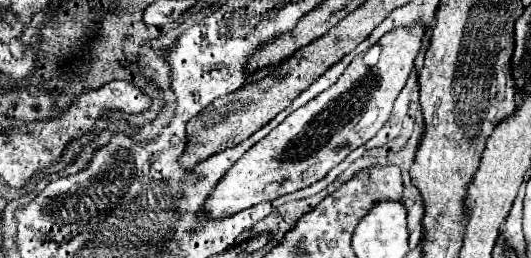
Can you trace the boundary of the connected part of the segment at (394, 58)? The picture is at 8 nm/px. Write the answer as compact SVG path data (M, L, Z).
M415 21L413 27L397 27L397 29L389 31L387 35L383 35L383 39L379 41L383 51L379 55L377 65L369 67L365 63L365 53L357 55L333 87L329 87L327 91L323 91L315 99L311 99L307 105L293 111L267 137L263 137L247 153L243 153L241 159L235 161L229 171L225 171L225 175L219 179L219 185L215 185L211 195L205 199L197 217L203 223L207 223L211 219L225 219L225 217L231 217L231 215L247 209L247 207L253 207L263 201L273 201L281 195L299 191L299 189L323 179L323 175L327 175L329 169L333 169L337 163L341 163L353 149L357 149L359 145L369 141L383 127L383 123L387 121L387 117L391 113L395 97L405 87L405 81L415 67L417 55L423 51L425 39L427 39L427 29L423 27L423 23Z

